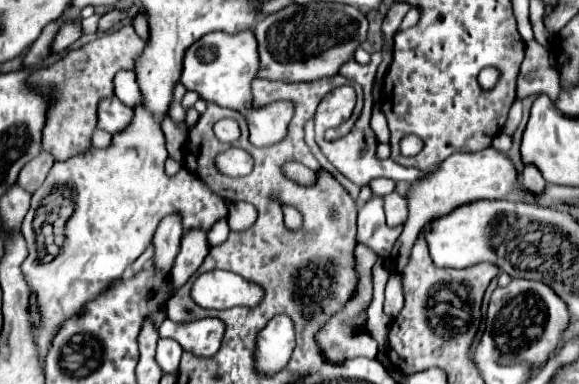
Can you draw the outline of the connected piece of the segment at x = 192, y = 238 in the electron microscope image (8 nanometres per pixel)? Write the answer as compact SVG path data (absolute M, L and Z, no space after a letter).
M190 231L182 237L182 249L172 265L170 277L172 277L172 289L178 291L202 265L204 257L208 255L208 241L204 231Z

